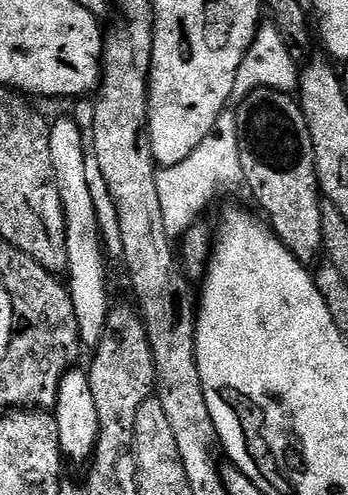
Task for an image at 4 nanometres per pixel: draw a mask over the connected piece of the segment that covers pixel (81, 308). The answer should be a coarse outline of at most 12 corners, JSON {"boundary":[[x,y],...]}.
{"boundary":[[68,117],[50,125],[64,204],[66,284],[80,343],[108,319],[108,269],[86,179],[86,137]]}

